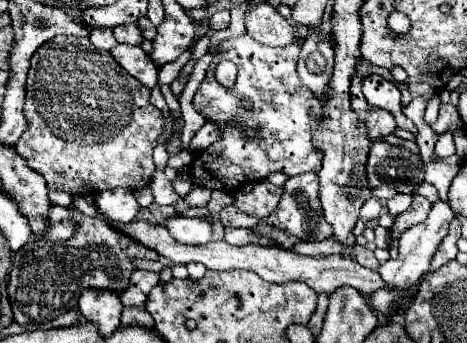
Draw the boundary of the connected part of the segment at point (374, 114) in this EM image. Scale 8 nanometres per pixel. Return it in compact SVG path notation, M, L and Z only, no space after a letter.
M362 60L358 62L358 72L356 72L356 76L352 78L352 86L350 86L350 90L352 90L352 108L356 110L358 118L366 124L366 128L368 128L368 138L370 138L372 142L380 142L382 136L394 134L396 122L394 122L394 116L392 116L388 110L374 108L374 106L370 106L370 104L366 102L366 98L364 98L364 94L362 94L362 76L370 76L372 74L380 75L398 87L398 90L402 92L402 100L400 100L402 106L406 106L406 104L412 100L412 96L408 94L408 86L404 86L402 82L396 82L388 69L372 66L370 62L366 64L366 62L362 62Z

